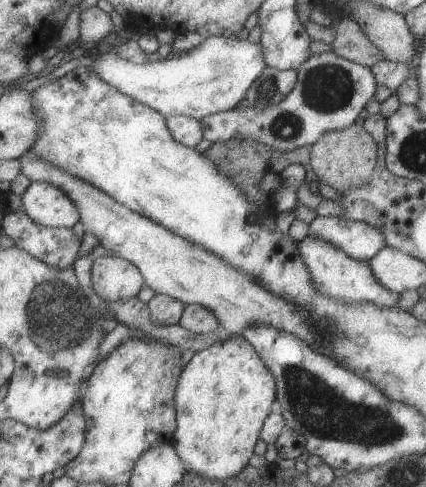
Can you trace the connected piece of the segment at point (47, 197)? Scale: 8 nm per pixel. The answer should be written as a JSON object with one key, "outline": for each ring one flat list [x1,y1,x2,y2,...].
{"outline":[[32,183,23,196,23,209,40,223,52,228,74,228,81,222,78,205,56,185]]}

